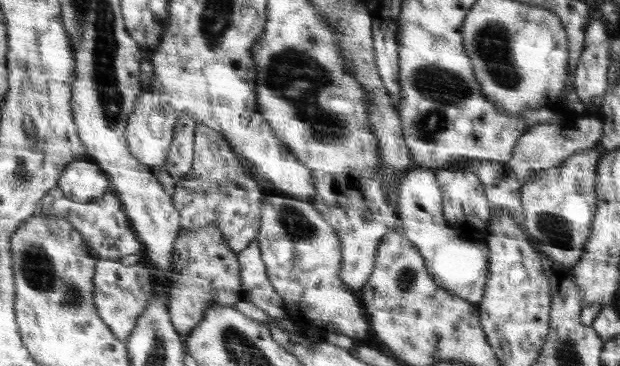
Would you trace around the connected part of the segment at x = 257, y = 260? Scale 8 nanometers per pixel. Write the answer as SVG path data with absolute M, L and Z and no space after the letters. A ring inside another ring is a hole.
M253 240L238 256L242 266L244 300L260 307L276 320L287 319L286 302L276 293L275 286L268 277L267 265L264 264L258 242Z

